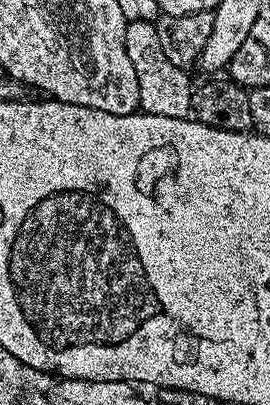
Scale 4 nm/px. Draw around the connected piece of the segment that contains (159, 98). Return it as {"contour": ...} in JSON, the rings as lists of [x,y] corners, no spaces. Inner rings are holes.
{"contour":[[[132,20],[125,30],[125,50],[133,70],[137,70],[137,90],[139,91],[140,109],[154,116],[165,118],[184,118],[192,111],[191,94],[193,83],[184,69],[173,66],[165,49],[157,39],[157,30],[149,20]]]}

